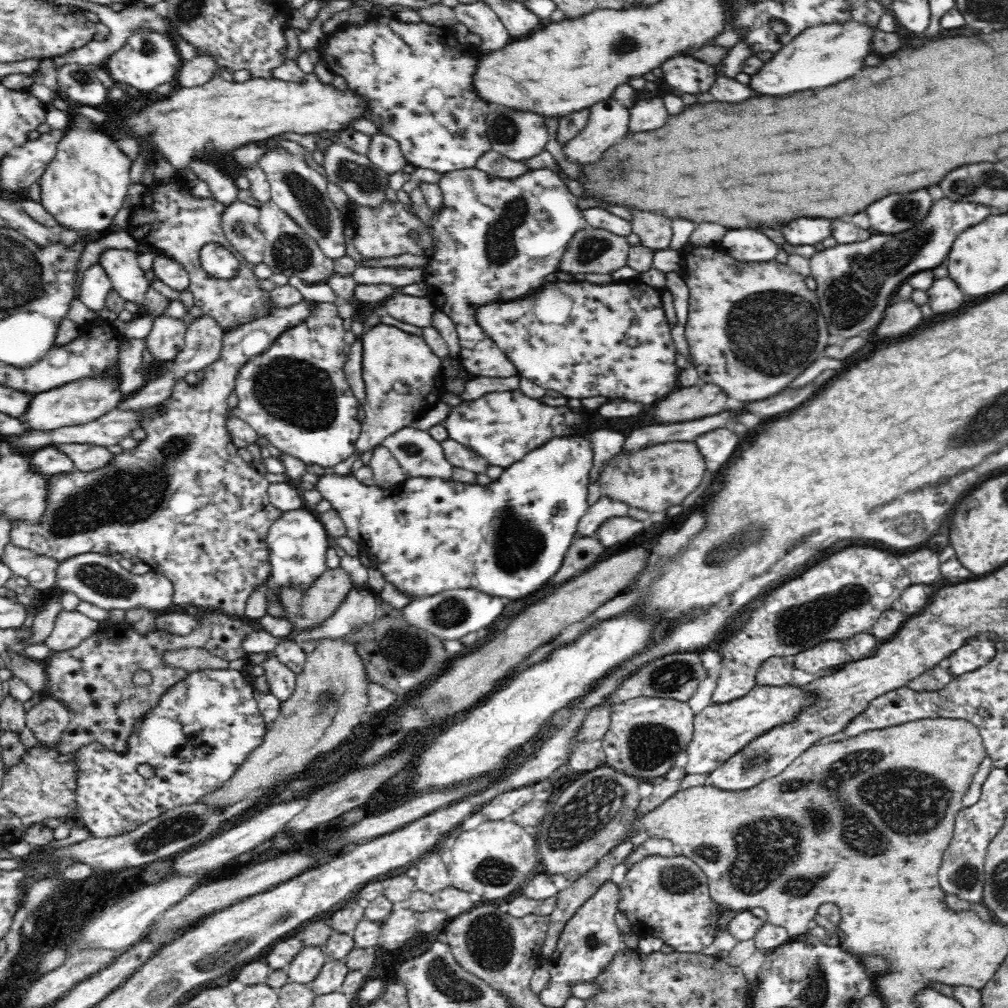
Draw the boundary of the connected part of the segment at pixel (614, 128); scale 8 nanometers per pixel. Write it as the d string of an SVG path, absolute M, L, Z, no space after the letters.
M613 96L589 109L586 126L562 144L565 158L581 168L598 162L610 146L623 139L629 117L628 108Z

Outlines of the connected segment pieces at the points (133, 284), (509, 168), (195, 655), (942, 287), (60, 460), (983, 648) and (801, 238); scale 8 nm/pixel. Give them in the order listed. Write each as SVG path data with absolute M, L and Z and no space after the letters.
M108 248L100 254L98 265L106 273L114 290L137 307L144 304L146 289L151 285L137 260L138 252L124 248Z
M490 149L488 152L481 154L475 162L476 170L484 172L488 176L501 178L502 180L514 180L530 172L530 166L526 159L512 160L506 158L503 154Z
M200 646L166 649L159 659L164 666L179 668L186 672L198 669L225 669L229 665L228 659L214 655L206 647Z
M950 278L936 279L926 290L926 294L928 294L928 306L936 314L948 314L966 304L966 298Z
M57 444L46 445L34 450L32 452L32 465L36 467L36 471L50 475L77 472L70 455L66 455L66 451L60 449Z
M984 636L969 638L960 648L946 657L947 671L954 677L973 673L986 664L994 656L994 653L994 643Z
M798 218L780 228L786 244L804 246L816 244L830 234L830 220L814 220L814 218Z

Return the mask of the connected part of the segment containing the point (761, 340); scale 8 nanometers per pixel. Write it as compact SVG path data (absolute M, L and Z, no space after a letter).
M688 243L682 250L683 256L686 258L686 263L682 266L681 274L683 280L688 284L690 289L690 303L689 303L689 316L685 324L685 337L688 342L690 359L693 360L694 368L699 373L701 383L712 384L720 386L720 390L740 402L752 402L770 398L778 394L814 360L814 350L816 352L823 352L825 346L828 344L828 336L830 332L827 328L825 316L818 305L816 293L809 288L806 288L804 276L800 276L786 264L780 264L776 260L772 262L762 262L762 264L744 264L744 262L736 262L734 257L728 257L724 250L716 247L713 248L699 248L694 247L694 243Z

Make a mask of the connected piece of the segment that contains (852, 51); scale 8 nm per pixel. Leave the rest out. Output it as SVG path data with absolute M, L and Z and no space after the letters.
M853 20L846 24L818 24L800 32L790 43L774 53L771 60L752 74L747 86L754 96L790 96L798 90L820 88L842 80L842 76L852 76L862 64L860 60L870 54L869 43L874 28L868 28Z

